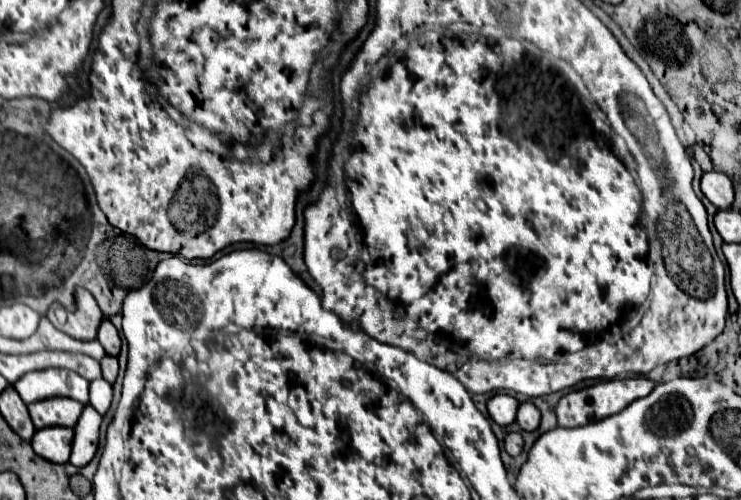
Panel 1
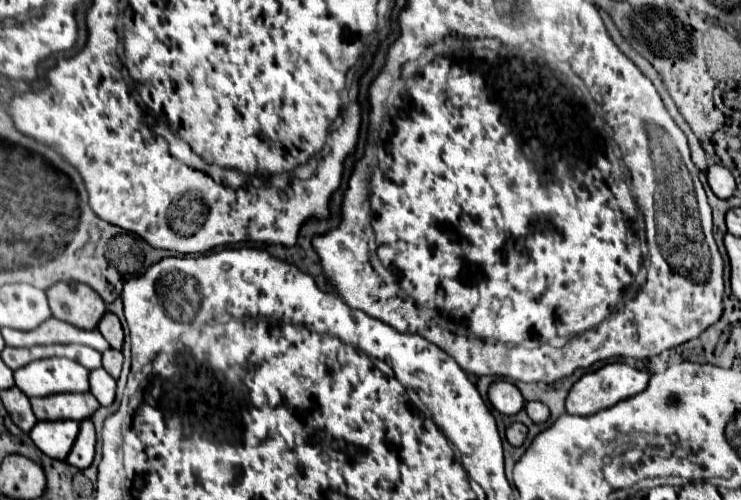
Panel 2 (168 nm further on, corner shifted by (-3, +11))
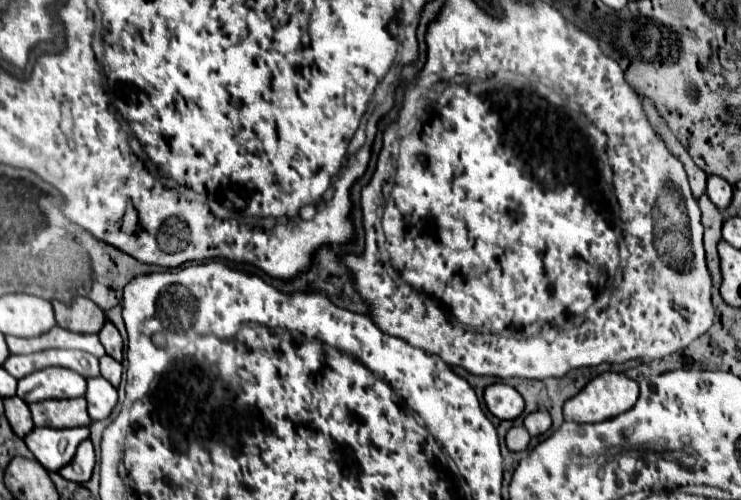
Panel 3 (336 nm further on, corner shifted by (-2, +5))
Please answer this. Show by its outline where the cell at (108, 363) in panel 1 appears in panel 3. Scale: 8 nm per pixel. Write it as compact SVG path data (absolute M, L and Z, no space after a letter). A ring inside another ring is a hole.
M103 356L103 358L99 358L99 362L101 362L101 376L107 378L117 388L121 382L121 372L123 372L121 362L117 362L111 356Z

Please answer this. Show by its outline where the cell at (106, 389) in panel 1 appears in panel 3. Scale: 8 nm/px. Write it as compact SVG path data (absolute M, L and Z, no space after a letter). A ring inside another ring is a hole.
M103 376L87 380L87 404L91 420L105 420L117 404L117 390Z

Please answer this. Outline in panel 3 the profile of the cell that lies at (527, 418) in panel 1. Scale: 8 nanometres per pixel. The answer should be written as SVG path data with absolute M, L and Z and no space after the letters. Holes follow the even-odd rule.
M539 410L539 412L531 412L531 414L525 416L525 428L529 430L531 436L537 436L537 434L547 432L549 426L551 426L551 416L549 416L549 412Z

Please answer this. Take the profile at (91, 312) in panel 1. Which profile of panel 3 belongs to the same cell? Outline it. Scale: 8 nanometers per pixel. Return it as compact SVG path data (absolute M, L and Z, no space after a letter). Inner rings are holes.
M77 296L71 302L51 302L55 310L55 320L61 328L81 334L97 334L105 324L103 310L85 296Z

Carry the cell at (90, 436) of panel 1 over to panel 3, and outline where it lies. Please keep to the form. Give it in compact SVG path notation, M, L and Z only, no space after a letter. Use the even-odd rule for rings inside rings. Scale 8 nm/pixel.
M85 440L79 448L77 448L77 454L75 458L63 466L59 470L59 474L67 480L73 480L73 482L87 482L91 478L91 472L93 472L93 466L95 466L95 452L93 452L93 444L91 440Z

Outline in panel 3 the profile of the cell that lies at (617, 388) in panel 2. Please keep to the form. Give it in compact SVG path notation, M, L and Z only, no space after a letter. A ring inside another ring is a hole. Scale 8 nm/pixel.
M603 372L597 378L593 378L577 396L565 402L563 414L565 420L573 420L573 422L603 422L631 410L637 398L639 398L639 384L635 380L617 372Z

